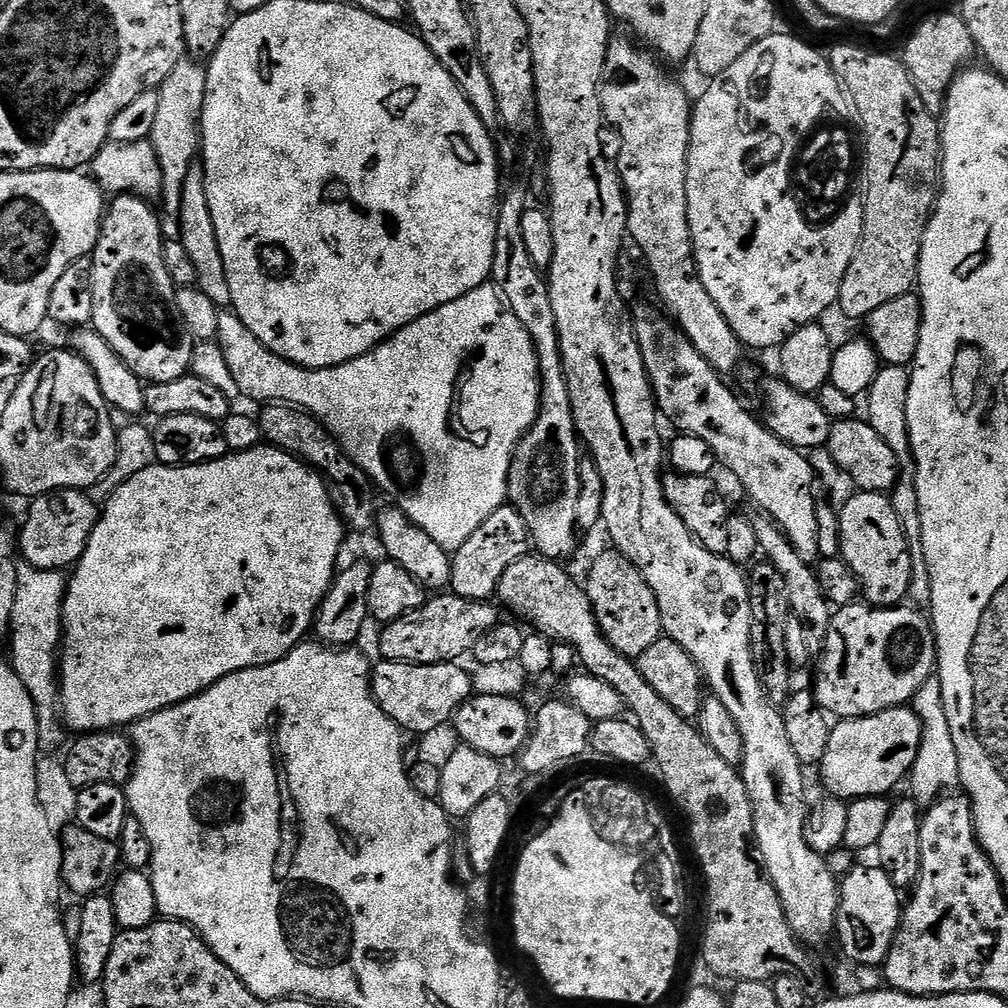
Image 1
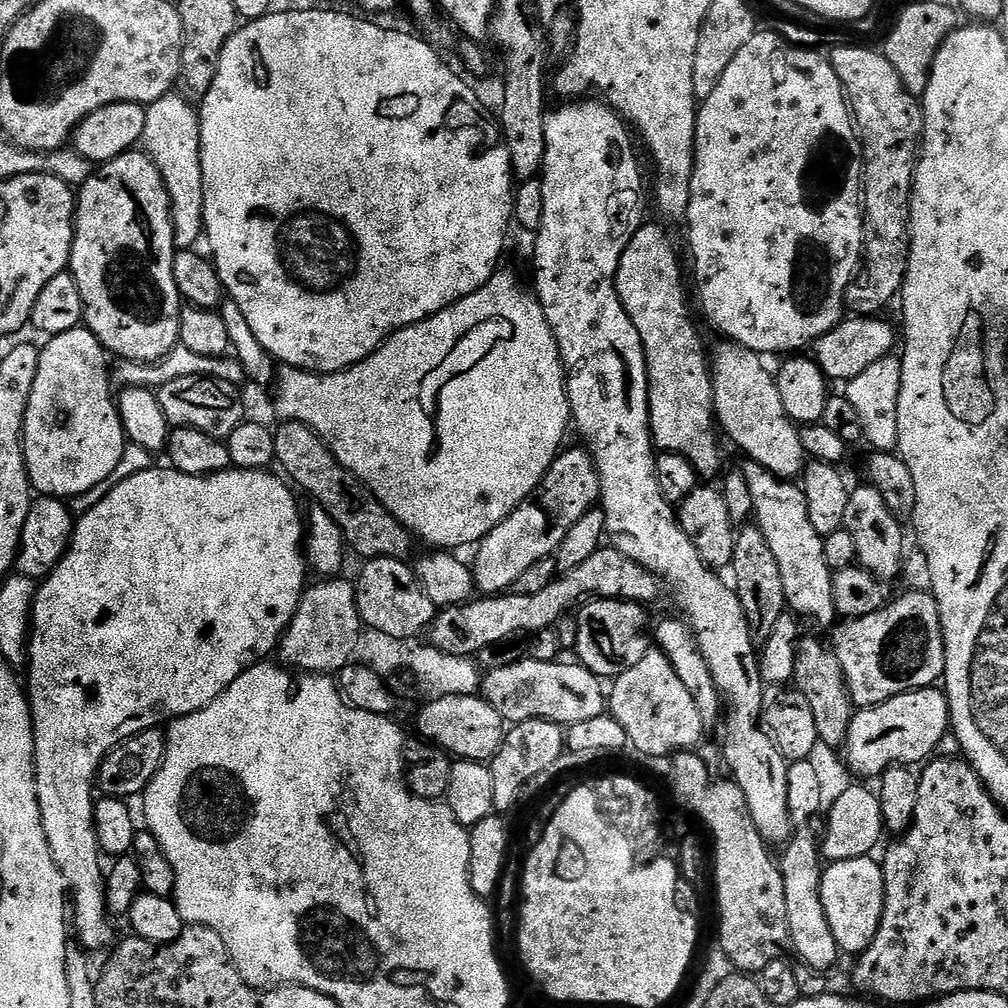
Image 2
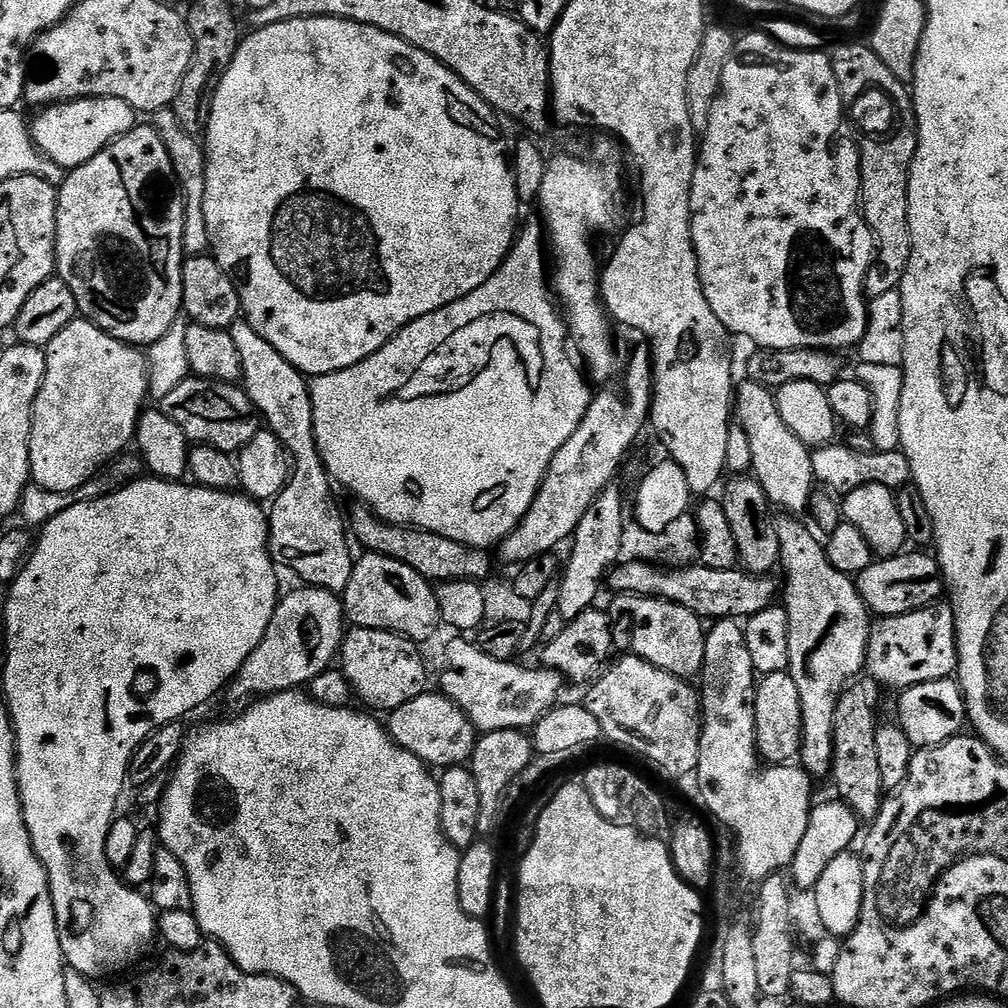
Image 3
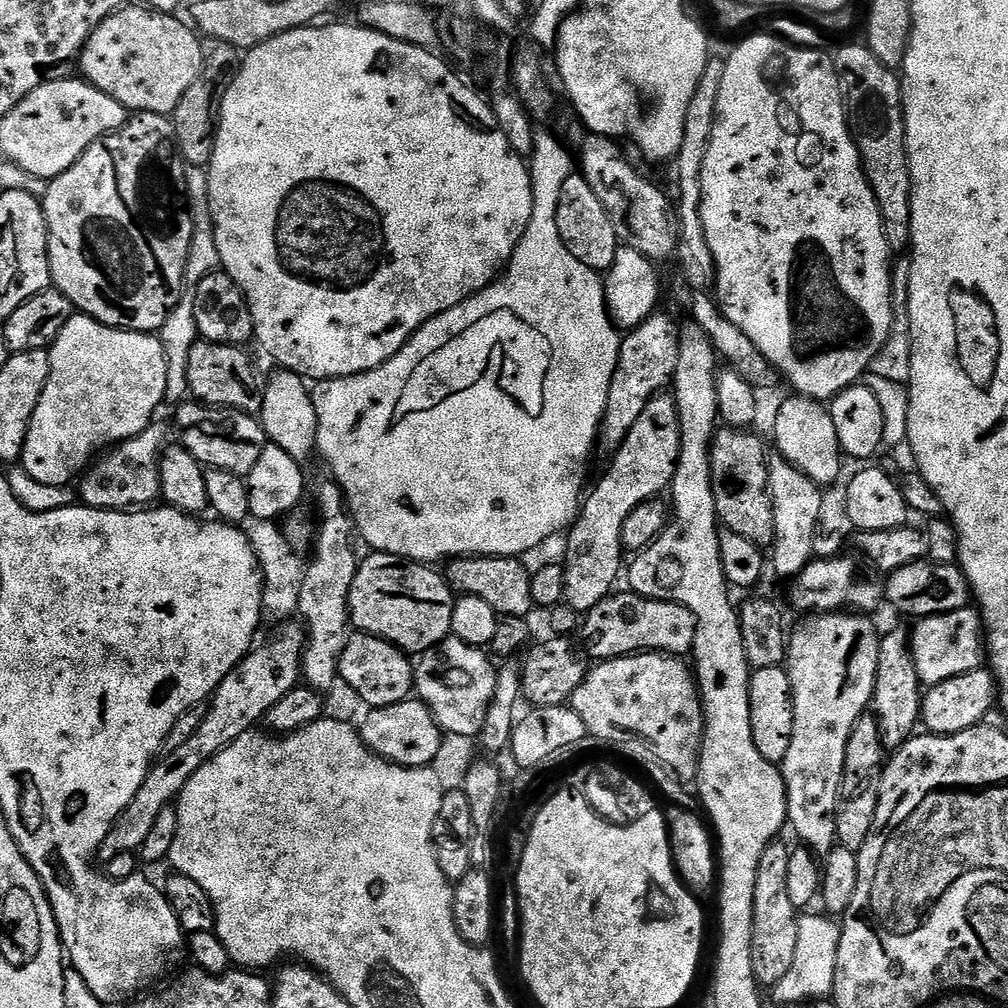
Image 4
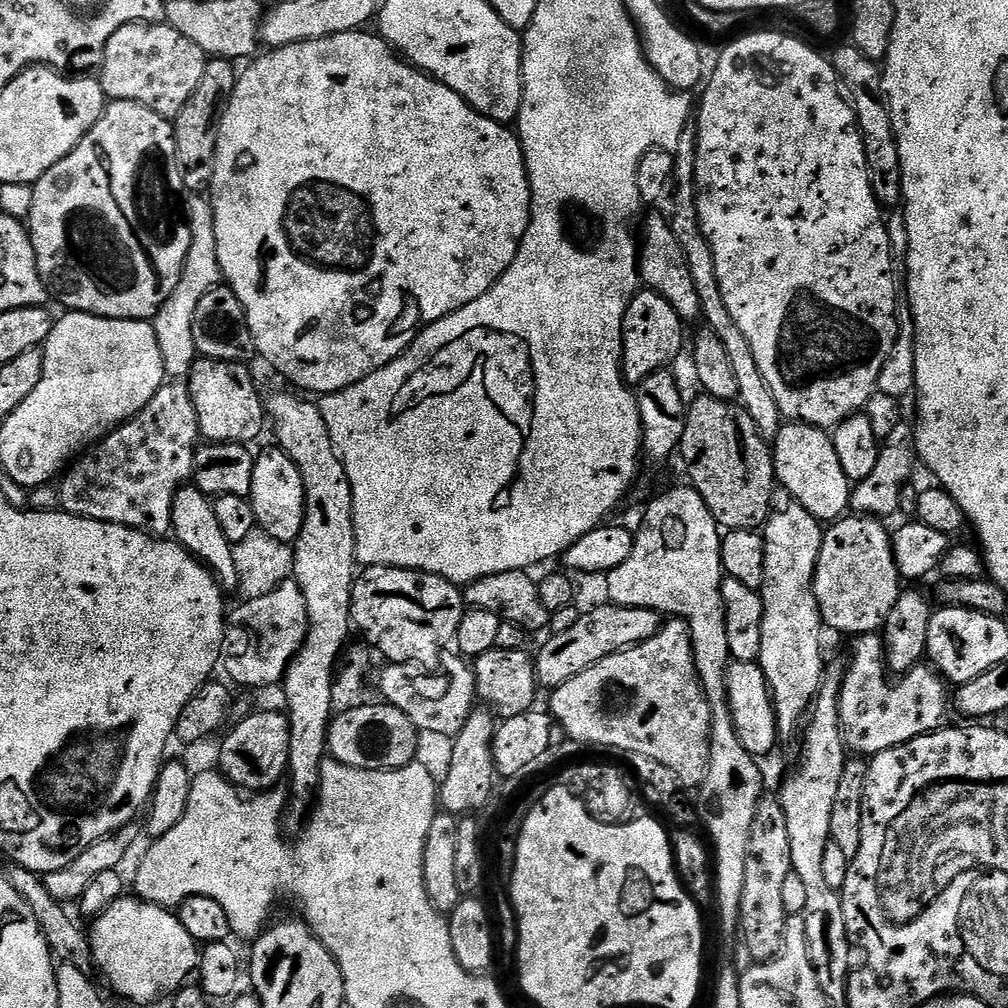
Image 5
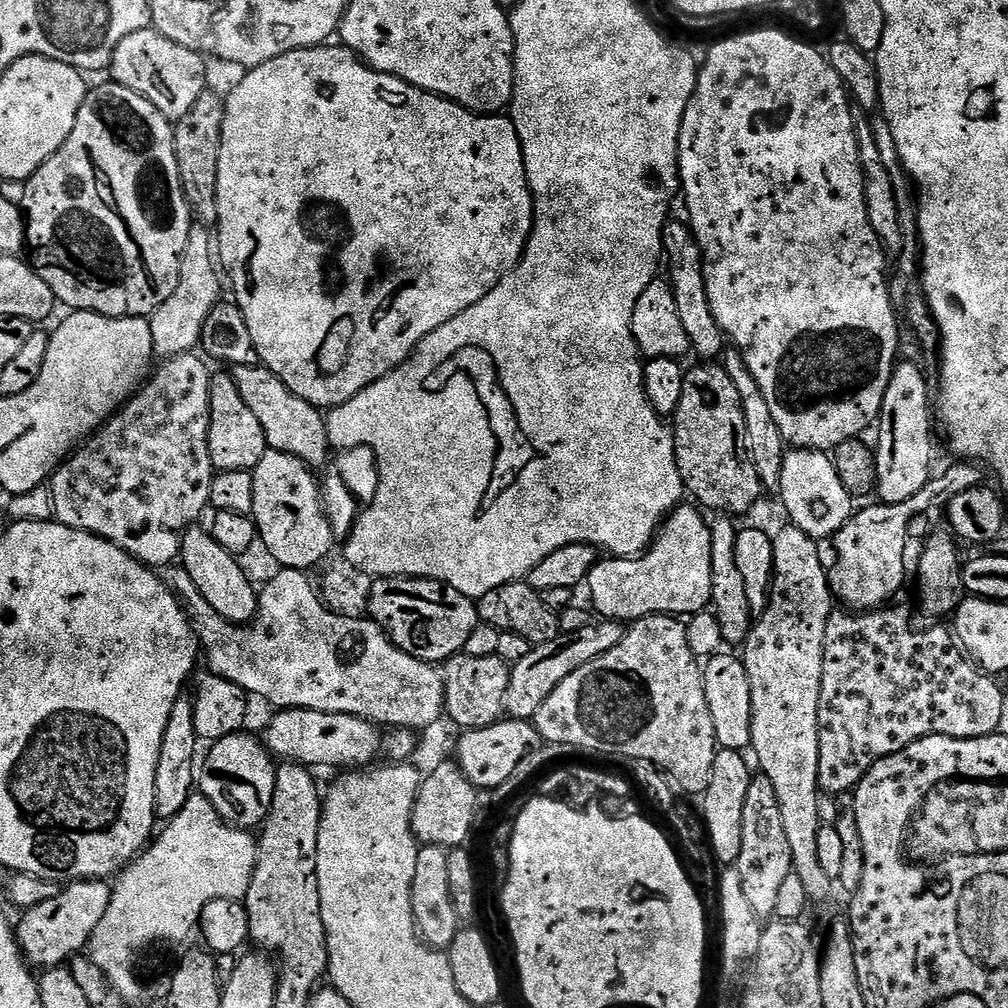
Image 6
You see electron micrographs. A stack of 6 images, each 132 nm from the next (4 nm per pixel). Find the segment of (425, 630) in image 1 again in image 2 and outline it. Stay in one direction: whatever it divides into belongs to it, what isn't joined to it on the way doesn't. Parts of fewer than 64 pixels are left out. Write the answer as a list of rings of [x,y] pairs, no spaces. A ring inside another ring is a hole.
[[[611,546],[600,547],[597,552],[590,554],[590,558],[586,558],[586,562],[581,562],[574,566],[574,570],[555,578],[557,580],[549,584],[547,581],[537,592],[517,591],[516,596],[488,594],[483,598],[473,598],[467,604],[437,611],[436,617],[426,629],[427,643],[450,655],[472,658],[486,646],[494,646],[494,642],[552,628],[560,616],[571,613],[577,605],[589,598],[630,600],[634,604],[648,606],[651,600],[659,598],[660,588],[662,592],[660,577]]]

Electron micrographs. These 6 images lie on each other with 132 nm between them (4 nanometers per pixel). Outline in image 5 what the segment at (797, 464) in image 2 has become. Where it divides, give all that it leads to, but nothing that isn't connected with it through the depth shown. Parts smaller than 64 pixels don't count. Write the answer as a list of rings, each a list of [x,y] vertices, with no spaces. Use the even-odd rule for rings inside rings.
[[[799,504],[773,511],[762,529],[766,546],[766,574],[758,589],[764,613],[762,614],[762,650],[759,665],[766,674],[772,692],[772,705],[776,711],[776,725],[780,740],[799,737],[802,725],[809,715],[812,702],[820,692],[826,675],[824,636],[826,625],[820,607],[812,593],[814,570],[818,562],[825,529],[821,521]]]

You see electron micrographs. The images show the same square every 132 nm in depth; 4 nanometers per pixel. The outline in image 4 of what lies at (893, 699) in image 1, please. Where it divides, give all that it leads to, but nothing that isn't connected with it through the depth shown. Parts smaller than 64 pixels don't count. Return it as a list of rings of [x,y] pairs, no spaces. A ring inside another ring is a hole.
[[[971,607],[941,616],[926,616],[915,621],[910,643],[916,674],[921,685],[941,684],[955,676],[977,671],[982,664],[982,621]]]

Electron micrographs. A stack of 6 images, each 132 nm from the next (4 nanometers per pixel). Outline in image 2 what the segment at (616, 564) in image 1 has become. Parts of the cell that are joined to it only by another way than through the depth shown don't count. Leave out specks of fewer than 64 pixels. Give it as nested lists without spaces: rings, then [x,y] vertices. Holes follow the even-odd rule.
[[[589,599],[575,613],[577,622],[575,659],[601,678],[615,678],[630,670],[630,666],[642,662],[644,655],[650,651],[649,637],[648,640],[644,637],[644,612],[645,609],[641,605],[630,600]]]

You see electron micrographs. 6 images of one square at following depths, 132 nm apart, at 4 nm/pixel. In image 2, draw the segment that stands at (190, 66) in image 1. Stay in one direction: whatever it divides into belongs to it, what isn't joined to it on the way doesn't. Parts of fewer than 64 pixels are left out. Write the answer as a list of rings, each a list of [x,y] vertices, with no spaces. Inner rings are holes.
[[[169,94],[147,105],[143,151],[158,166],[164,189],[172,199],[172,225],[177,249],[192,250],[204,236],[204,187],[202,186],[202,150],[200,114],[197,105],[179,94]]]

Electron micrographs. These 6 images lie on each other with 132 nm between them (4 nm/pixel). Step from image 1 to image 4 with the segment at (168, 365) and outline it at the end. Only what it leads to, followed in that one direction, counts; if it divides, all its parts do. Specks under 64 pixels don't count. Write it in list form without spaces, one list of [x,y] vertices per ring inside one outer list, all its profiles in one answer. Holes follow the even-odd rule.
[[[137,112],[123,128],[108,133],[101,140],[95,140],[84,151],[82,158],[78,158],[78,162],[70,166],[70,170],[47,181],[42,193],[44,217],[48,227],[48,261],[50,262],[52,284],[59,292],[66,294],[66,298],[70,298],[72,307],[77,313],[93,316],[95,320],[111,328],[125,328],[128,332],[159,333],[166,318],[181,299],[180,288],[185,287],[184,271],[192,237],[192,213],[188,211],[184,201],[186,196],[184,191],[185,169],[178,163],[178,145],[170,135],[172,131],[172,121],[169,117],[159,116],[153,112]]]

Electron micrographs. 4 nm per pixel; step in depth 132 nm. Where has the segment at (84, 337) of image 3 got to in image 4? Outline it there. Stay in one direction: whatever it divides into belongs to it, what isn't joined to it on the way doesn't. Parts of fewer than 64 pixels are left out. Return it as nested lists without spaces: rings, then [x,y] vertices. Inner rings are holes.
[[[73,314],[50,346],[48,357],[50,374],[30,418],[22,467],[34,482],[62,488],[71,485],[97,454],[142,434],[153,423],[152,415],[165,403],[166,354],[159,335],[111,328],[93,316]]]

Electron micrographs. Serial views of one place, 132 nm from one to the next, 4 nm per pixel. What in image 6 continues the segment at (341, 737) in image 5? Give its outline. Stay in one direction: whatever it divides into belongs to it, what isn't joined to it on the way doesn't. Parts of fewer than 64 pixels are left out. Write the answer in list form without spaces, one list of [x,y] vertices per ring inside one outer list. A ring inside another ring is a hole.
[[[286,708],[275,713],[276,717],[268,724],[268,729],[262,735],[263,743],[266,745],[273,757],[284,762],[302,764],[309,769],[320,768],[344,768],[340,770],[360,770],[371,765],[376,755],[381,755],[385,737],[381,729],[370,720],[363,720],[350,714],[330,714],[318,710],[306,710],[305,708]]]

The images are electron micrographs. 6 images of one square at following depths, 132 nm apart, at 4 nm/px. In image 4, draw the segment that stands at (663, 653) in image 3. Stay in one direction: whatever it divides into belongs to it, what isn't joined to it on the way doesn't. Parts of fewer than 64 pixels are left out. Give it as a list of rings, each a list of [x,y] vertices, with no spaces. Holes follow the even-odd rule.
[[[631,590],[623,591],[607,596],[605,600],[598,602],[598,606],[594,606],[594,610],[583,613],[578,629],[579,647],[582,652],[584,647],[583,655],[589,661],[617,660],[619,656],[635,656],[637,652],[645,650],[681,658],[691,653],[696,619],[694,614],[690,614],[690,610],[686,610],[686,606],[665,600],[651,600],[638,596]]]

